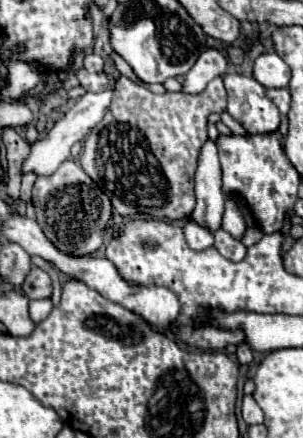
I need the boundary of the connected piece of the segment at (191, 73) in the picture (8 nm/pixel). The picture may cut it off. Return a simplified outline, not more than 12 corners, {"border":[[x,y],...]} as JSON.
{"border":[[205,49],[185,73],[183,93],[201,93],[227,71],[217,49]]}

